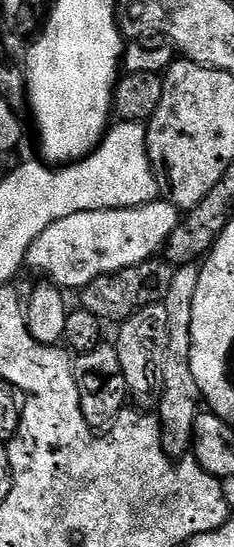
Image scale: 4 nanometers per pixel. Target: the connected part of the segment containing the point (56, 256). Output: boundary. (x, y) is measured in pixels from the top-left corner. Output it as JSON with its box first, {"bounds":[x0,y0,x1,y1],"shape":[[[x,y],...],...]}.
{"bounds":[26,197,181,289],"shape":[[[163,197],[141,207],[70,213],[70,217],[62,217],[50,229],[38,233],[28,250],[26,267],[61,289],[82,289],[99,275],[118,273],[157,258],[181,218],[181,208]]]}

